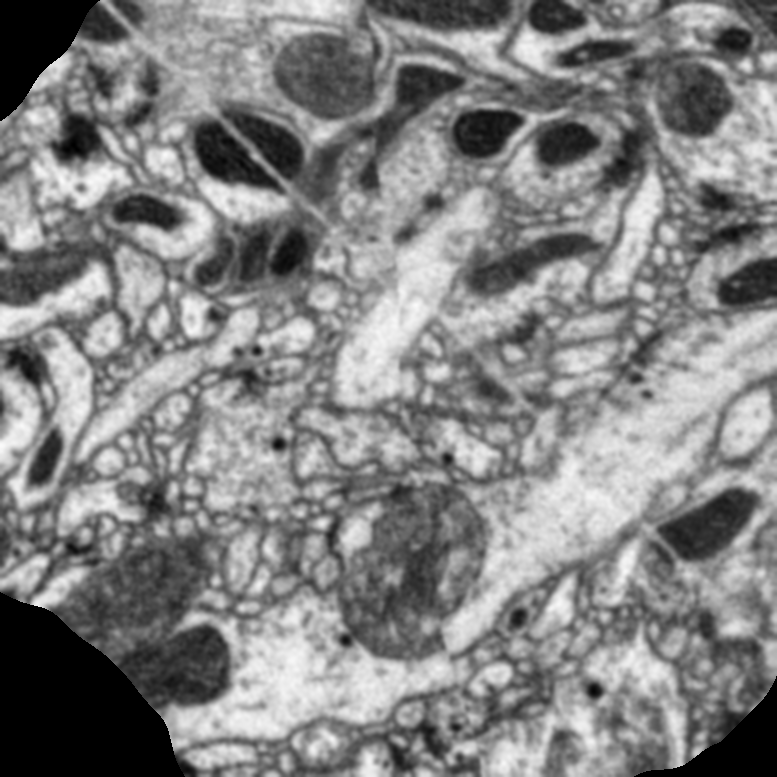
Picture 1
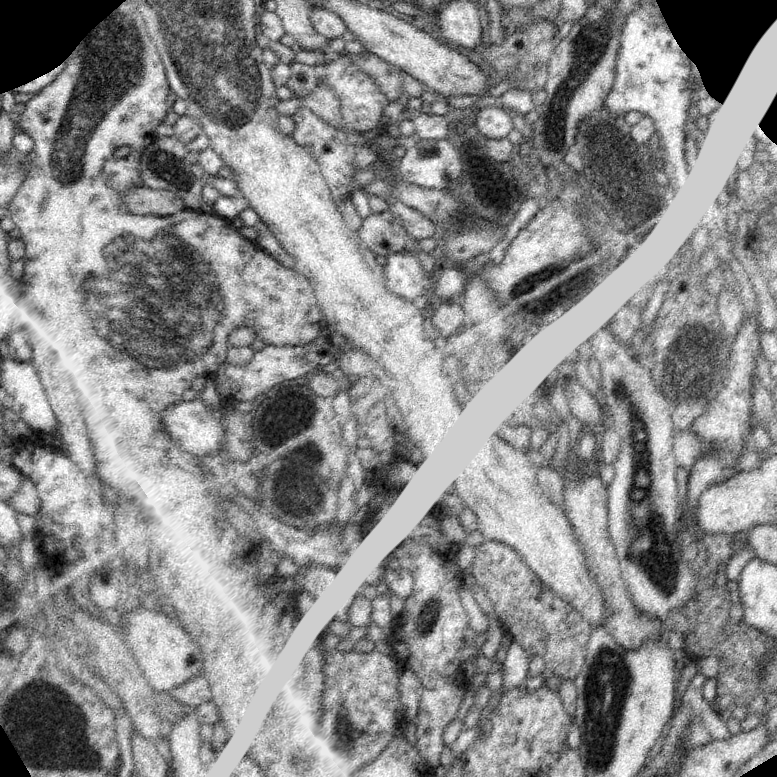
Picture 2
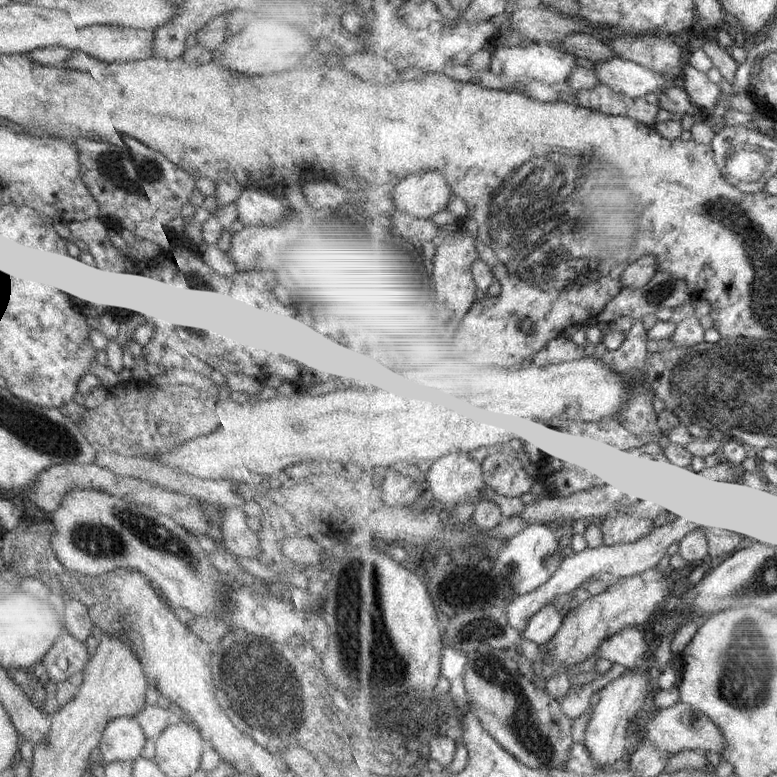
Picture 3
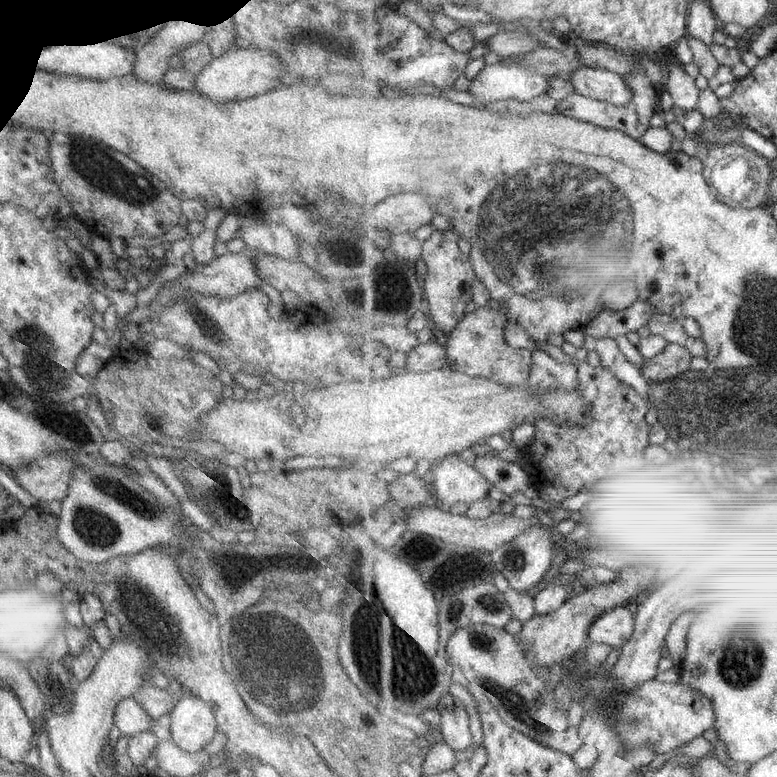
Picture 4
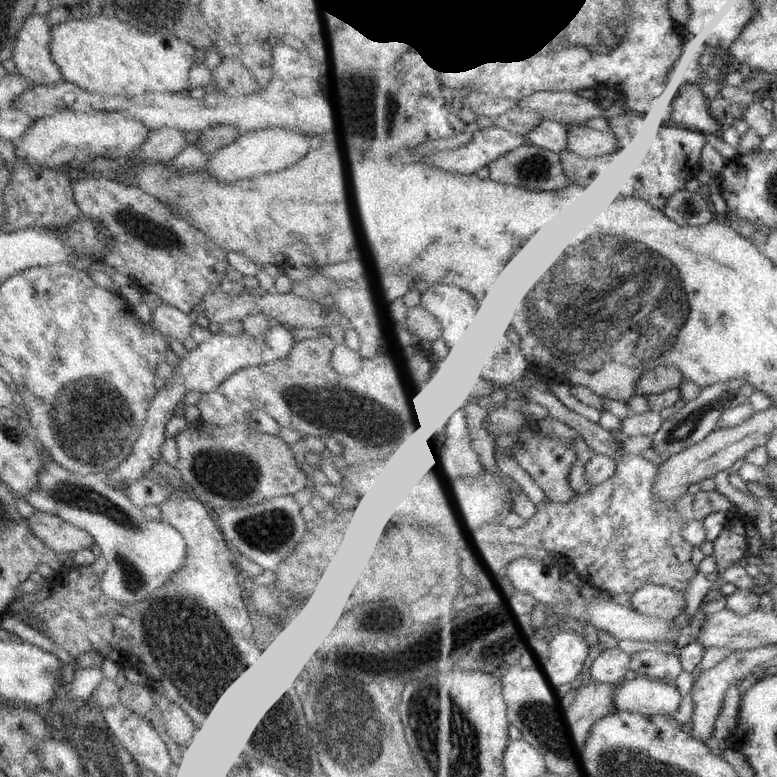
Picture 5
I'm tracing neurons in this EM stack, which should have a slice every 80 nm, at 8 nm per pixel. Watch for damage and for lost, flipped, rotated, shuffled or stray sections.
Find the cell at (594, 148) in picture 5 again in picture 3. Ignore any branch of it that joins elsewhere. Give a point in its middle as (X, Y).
(632, 80)

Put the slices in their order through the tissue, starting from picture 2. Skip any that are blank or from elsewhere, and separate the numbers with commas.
2, 3, 4, 1, 5

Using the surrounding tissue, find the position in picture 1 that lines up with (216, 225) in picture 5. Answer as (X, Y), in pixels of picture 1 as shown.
(725, 326)

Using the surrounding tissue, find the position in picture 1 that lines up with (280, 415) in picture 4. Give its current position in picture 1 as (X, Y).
(476, 229)

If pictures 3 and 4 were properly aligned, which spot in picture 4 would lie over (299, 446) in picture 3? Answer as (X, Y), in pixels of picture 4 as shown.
(299, 436)

